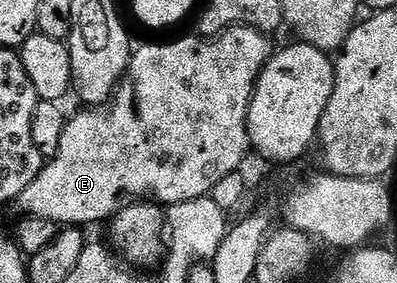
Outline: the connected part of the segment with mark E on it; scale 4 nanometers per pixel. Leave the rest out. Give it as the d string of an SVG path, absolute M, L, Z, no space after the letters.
M234 26L230 30L218 34L214 38L207 39L203 36L196 38L180 38L177 42L164 42L161 46L144 46L135 51L132 62L128 65L128 73L123 82L120 83L110 104L93 106L81 109L81 114L76 114L67 119L62 132L62 144L58 144L58 152L53 158L47 159L44 166L38 172L34 184L22 192L18 199L18 206L24 209L25 215L34 218L51 218L57 224L67 224L72 228L88 228L91 222L104 222L116 217L126 204L137 200L151 200L157 204L163 204L171 208L180 206L183 202L207 198L212 189L217 186L218 180L225 176L237 173L241 169L244 157L250 154L250 143L248 141L248 109L256 82L260 79L260 73L274 53L274 45L267 33L255 30L249 26Z

